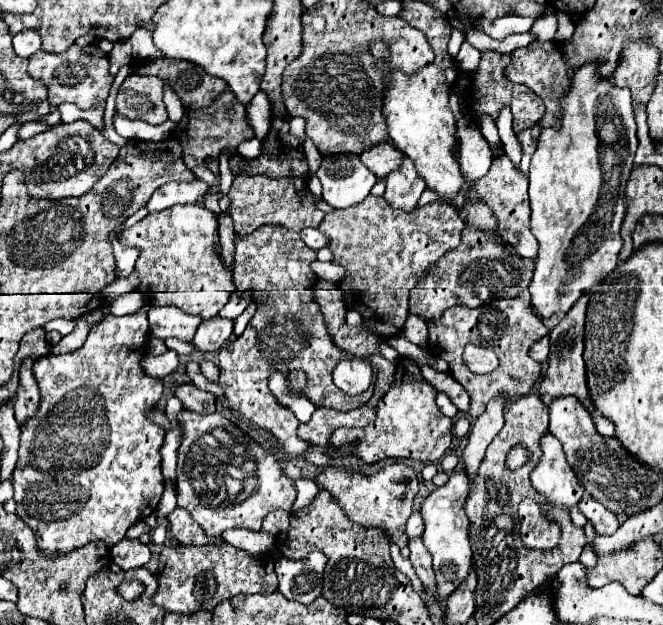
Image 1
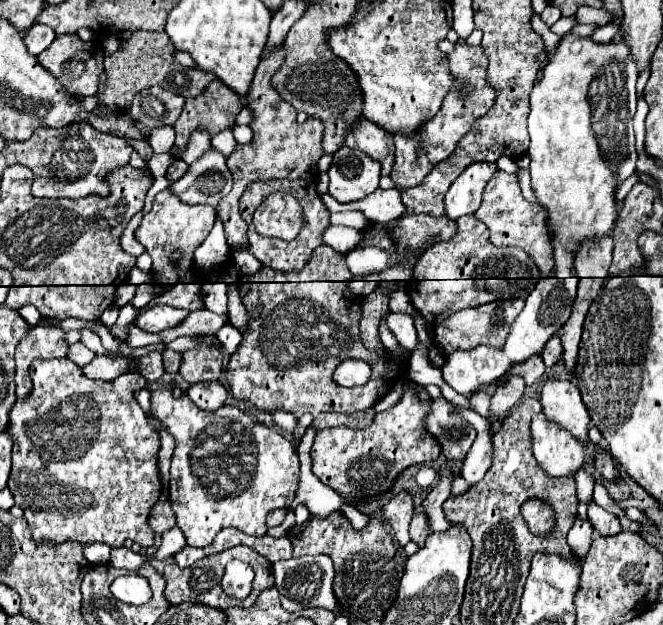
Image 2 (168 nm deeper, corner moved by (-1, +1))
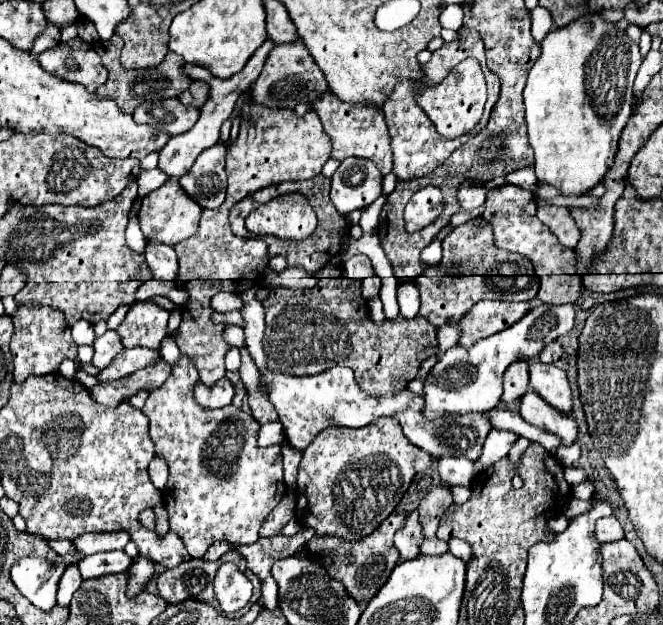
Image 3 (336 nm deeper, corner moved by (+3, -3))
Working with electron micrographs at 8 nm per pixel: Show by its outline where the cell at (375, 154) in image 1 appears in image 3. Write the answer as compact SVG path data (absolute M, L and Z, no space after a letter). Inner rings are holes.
M332 92L322 94L312 102L312 110L320 116L320 122L324 126L324 132L332 140L332 158L344 160L350 156L368 158L376 162L376 166L382 170L382 174L388 174L392 170L392 148L390 148L390 134L384 120L382 108L376 108L372 104L348 104L342 102Z

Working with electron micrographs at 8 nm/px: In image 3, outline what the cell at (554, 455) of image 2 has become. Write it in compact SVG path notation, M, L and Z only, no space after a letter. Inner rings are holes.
M528 390L520 398L520 414L532 426L538 426L546 432L560 436L564 446L570 446L576 442L578 428L574 418L570 414L560 414L556 408L548 406L548 402L544 402L544 398L540 398L534 390Z

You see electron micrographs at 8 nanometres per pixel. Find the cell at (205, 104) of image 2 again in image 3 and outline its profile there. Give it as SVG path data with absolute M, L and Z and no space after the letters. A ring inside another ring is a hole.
M192 82L192 86L188 86L188 90L184 90L184 94L178 96L182 104L194 108L202 108L206 98L208 98L208 86L204 82Z

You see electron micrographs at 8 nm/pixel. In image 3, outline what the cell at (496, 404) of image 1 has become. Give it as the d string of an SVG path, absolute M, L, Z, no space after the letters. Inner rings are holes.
M520 360L516 364L512 364L512 368L508 368L504 372L504 394L502 400L506 404L518 400L520 396L524 396L528 390L528 362Z

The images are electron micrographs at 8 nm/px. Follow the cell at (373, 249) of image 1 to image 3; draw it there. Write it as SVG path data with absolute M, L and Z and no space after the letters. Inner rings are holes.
M424 186L408 202L404 211L406 230L410 233L432 224L444 208L444 198L436 186Z

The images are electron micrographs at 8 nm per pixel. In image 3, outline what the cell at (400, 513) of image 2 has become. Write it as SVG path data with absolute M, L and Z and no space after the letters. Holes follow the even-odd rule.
M418 512L408 514L408 522L404 526L404 530L396 532L396 548L400 552L402 560L412 560L420 556L420 546L424 542L424 534L420 530L420 520L418 520Z

